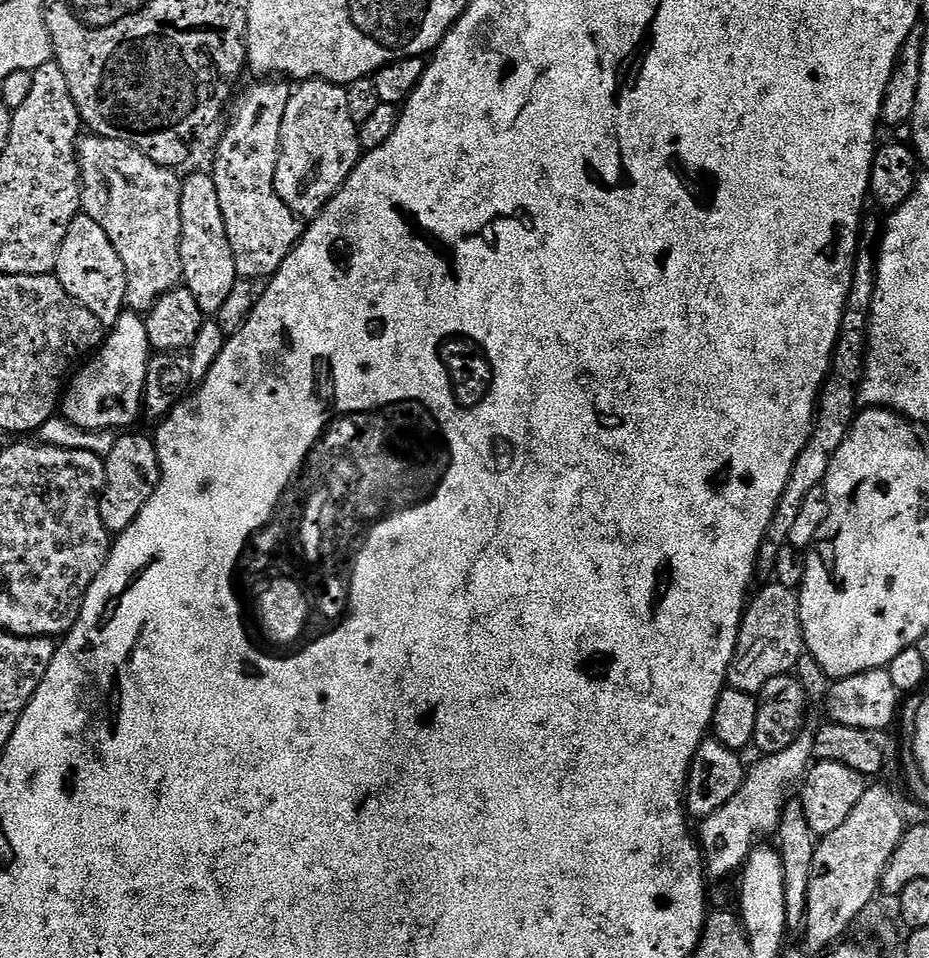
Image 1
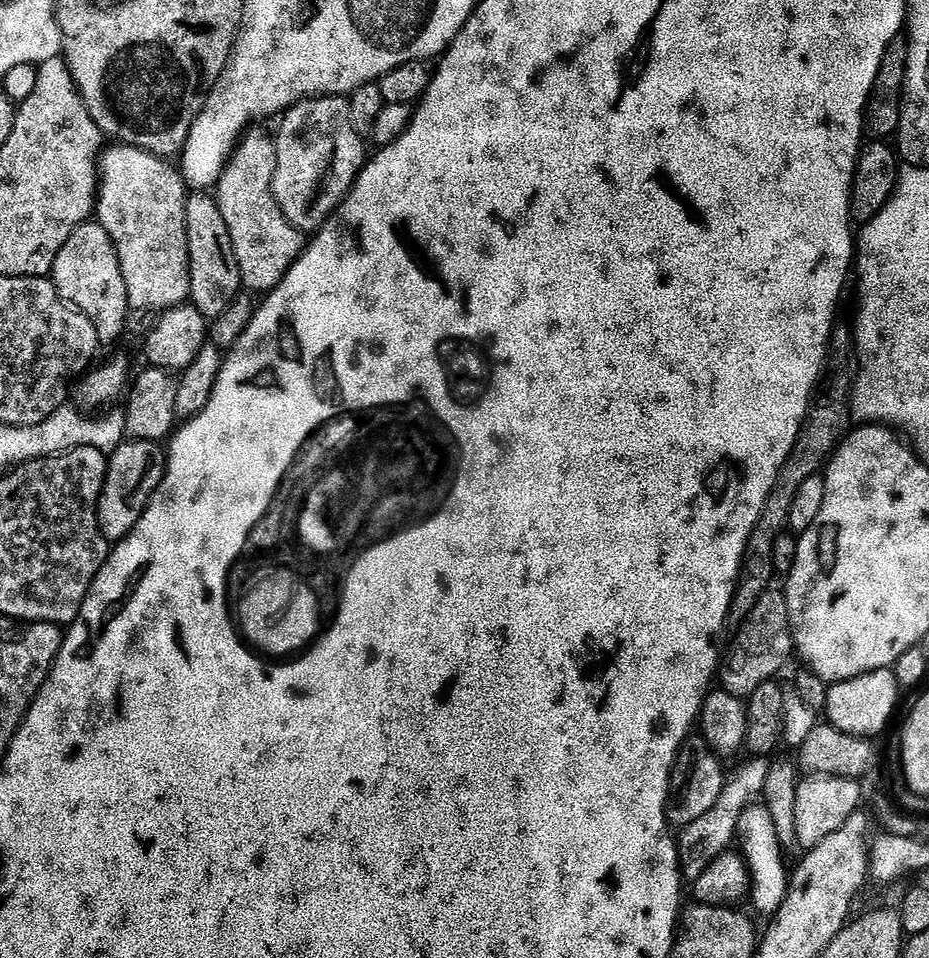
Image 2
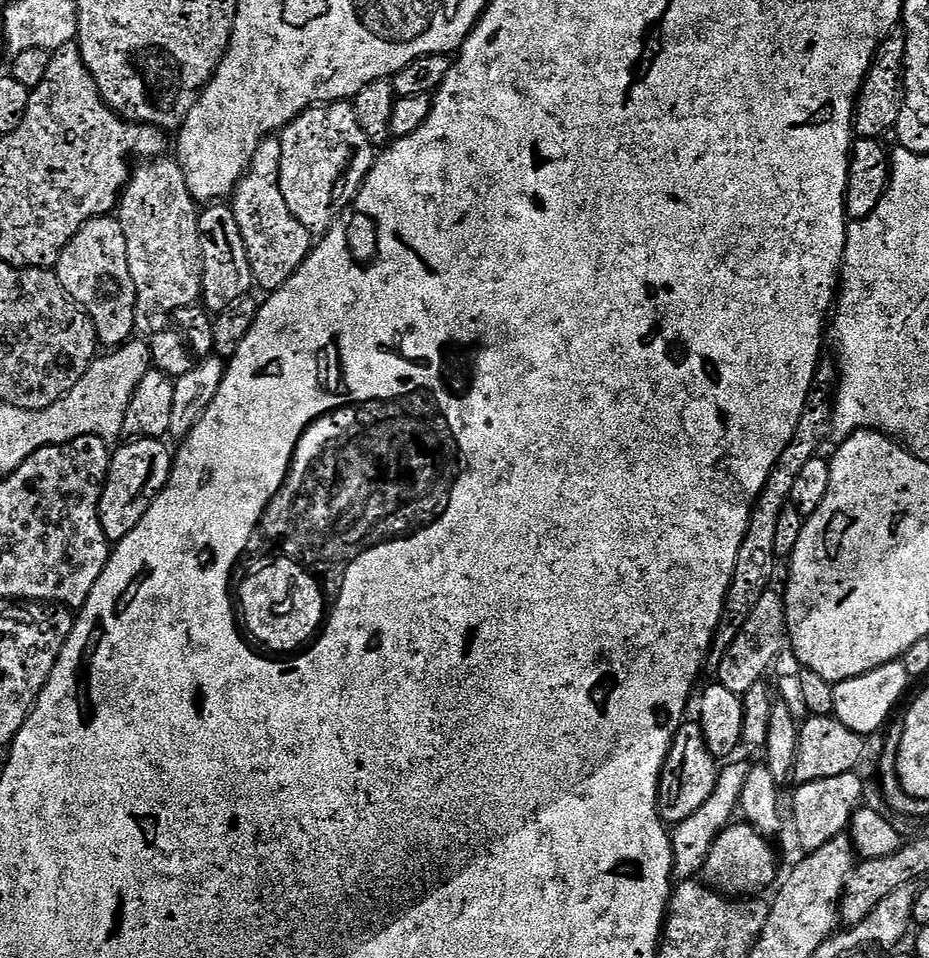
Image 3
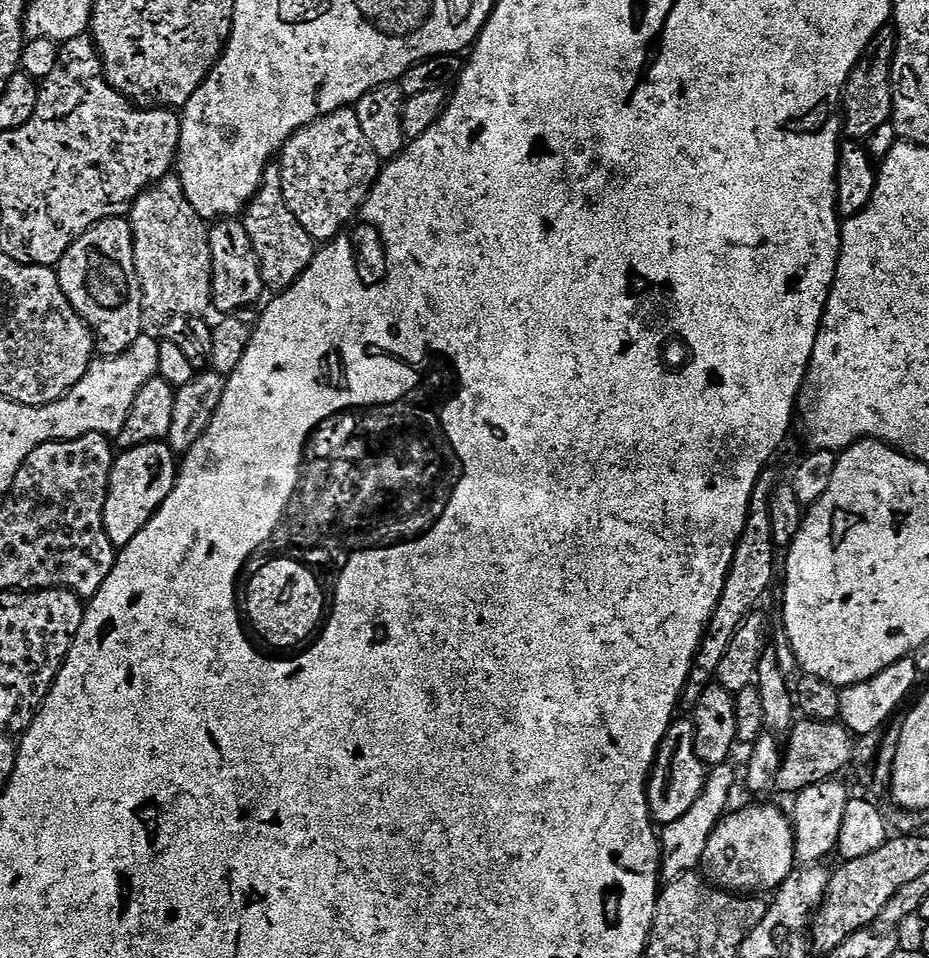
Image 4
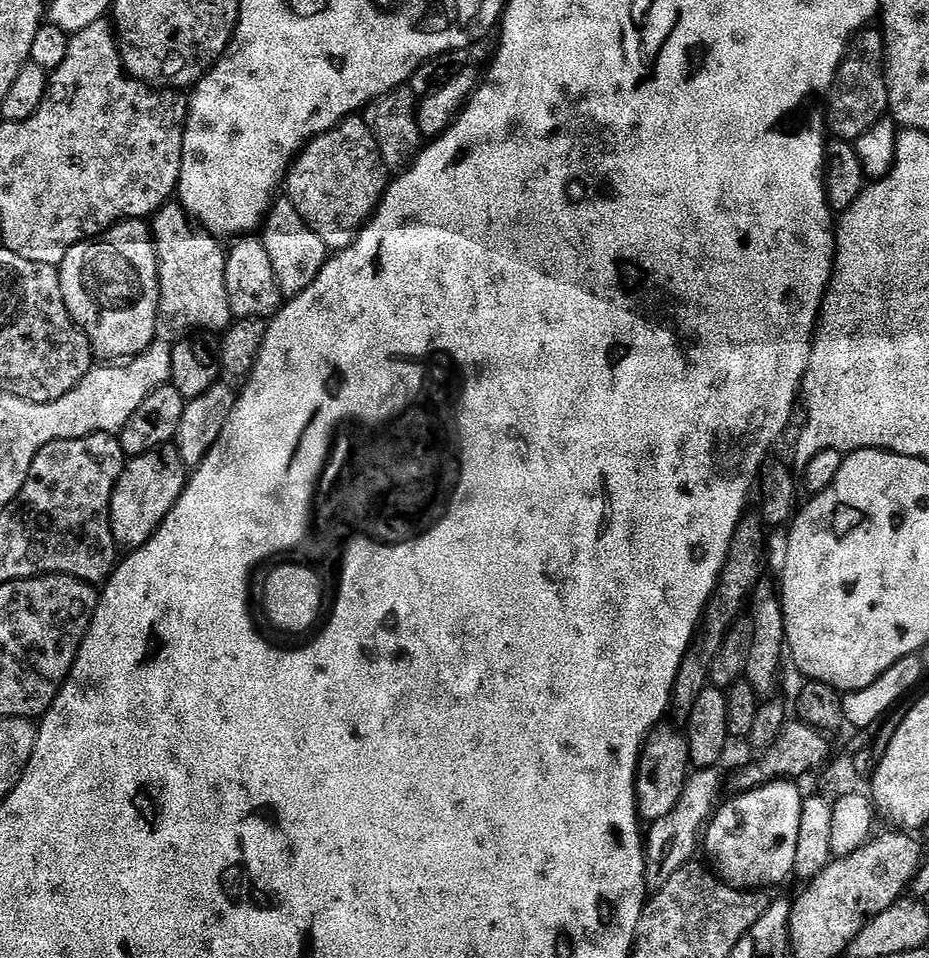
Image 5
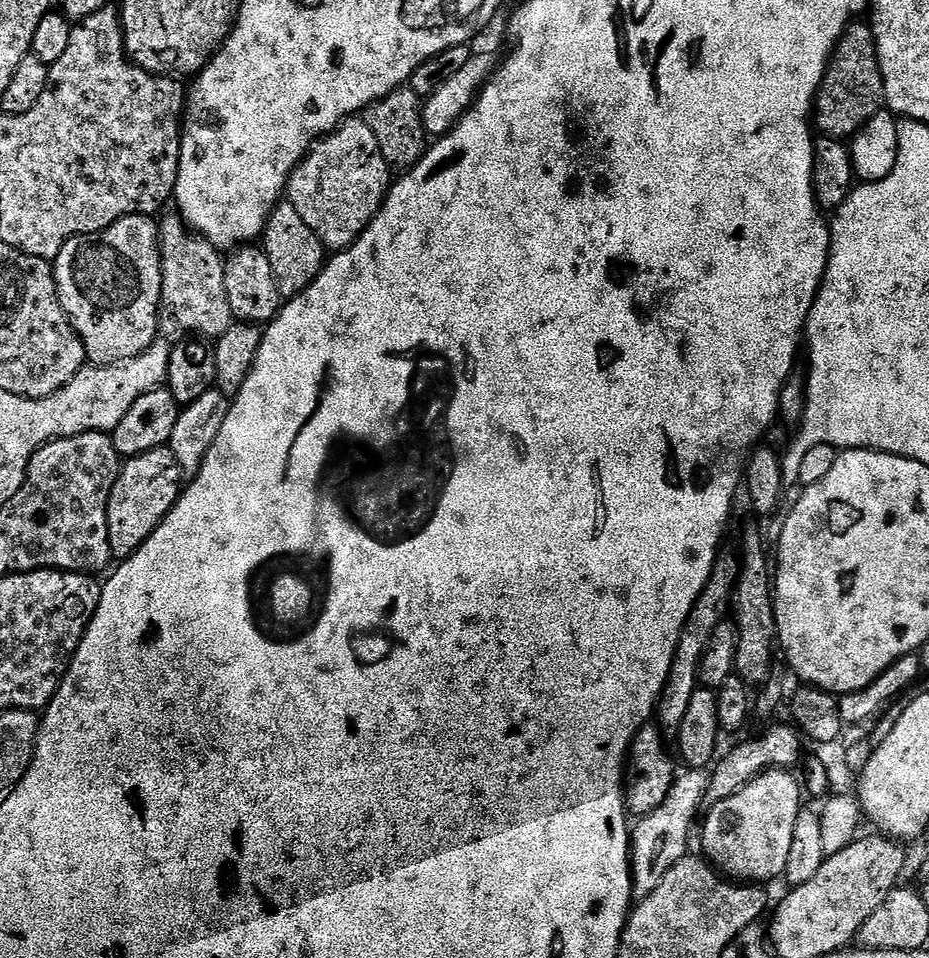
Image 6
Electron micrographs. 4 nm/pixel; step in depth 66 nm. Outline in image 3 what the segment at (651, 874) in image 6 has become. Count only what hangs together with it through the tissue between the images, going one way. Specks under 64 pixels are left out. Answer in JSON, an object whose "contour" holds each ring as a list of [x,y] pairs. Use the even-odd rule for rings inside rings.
{"contour":[[[736,762],[725,763],[720,768],[720,777],[714,786],[714,794],[710,796],[706,806],[702,806],[702,810],[690,814],[690,818],[686,818],[681,824],[677,824],[671,829],[672,875],[677,881],[691,880],[703,873],[704,863],[710,854],[710,846],[714,846],[718,834],[733,823],[734,817],[737,815],[740,808],[740,795],[746,785],[749,765],[747,763],[732,763]]]}

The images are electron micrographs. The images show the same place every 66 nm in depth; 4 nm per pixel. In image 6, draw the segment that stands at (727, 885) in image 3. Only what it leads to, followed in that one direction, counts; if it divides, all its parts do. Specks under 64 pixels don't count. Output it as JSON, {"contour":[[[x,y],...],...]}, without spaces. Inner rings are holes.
{"contour":[[[788,770],[763,772],[758,778],[751,780],[742,790],[738,790],[730,798],[711,805],[707,809],[704,820],[704,833],[700,836],[700,844],[704,847],[703,855],[725,877],[736,882],[751,882],[760,886],[763,880],[780,880],[786,870],[786,861],[790,859],[790,842],[794,838],[794,822],[798,822],[798,814],[802,810],[800,804],[801,785],[796,785],[793,773]]]}

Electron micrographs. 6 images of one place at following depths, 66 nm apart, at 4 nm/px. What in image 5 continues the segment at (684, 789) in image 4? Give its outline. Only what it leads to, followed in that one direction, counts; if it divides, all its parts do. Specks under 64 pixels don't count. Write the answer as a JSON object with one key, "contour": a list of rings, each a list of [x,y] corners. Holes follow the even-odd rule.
{"contour":[[[661,722],[644,739],[644,749],[640,751],[640,761],[636,767],[636,810],[644,822],[666,818],[678,806],[682,790],[690,775],[688,758],[688,738],[669,722]]]}

